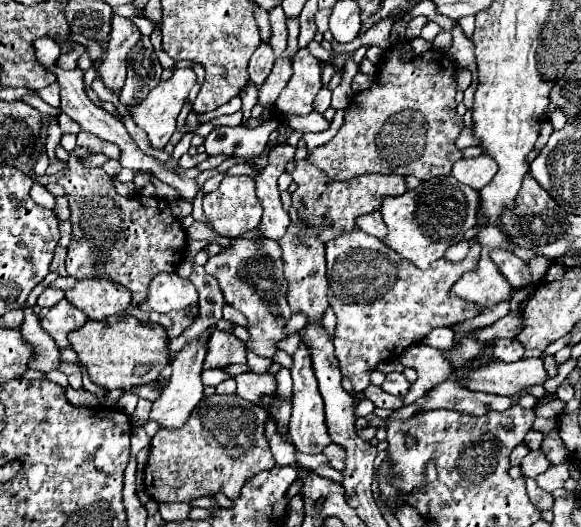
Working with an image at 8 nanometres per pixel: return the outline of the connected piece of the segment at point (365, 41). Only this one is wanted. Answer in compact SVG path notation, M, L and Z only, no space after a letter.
M386 19L386 21L380 21L380 23L376 23L372 29L368 29L364 35L360 35L360 37L356 37L352 43L348 43L348 45L340 45L340 43L336 43L336 41L332 41L332 51L336 53L336 55L344 55L344 53L352 53L352 51L356 51L358 47L362 47L362 45L378 45L382 51L388 51L390 49L390 29L392 29L392 23L390 23L390 19Z

